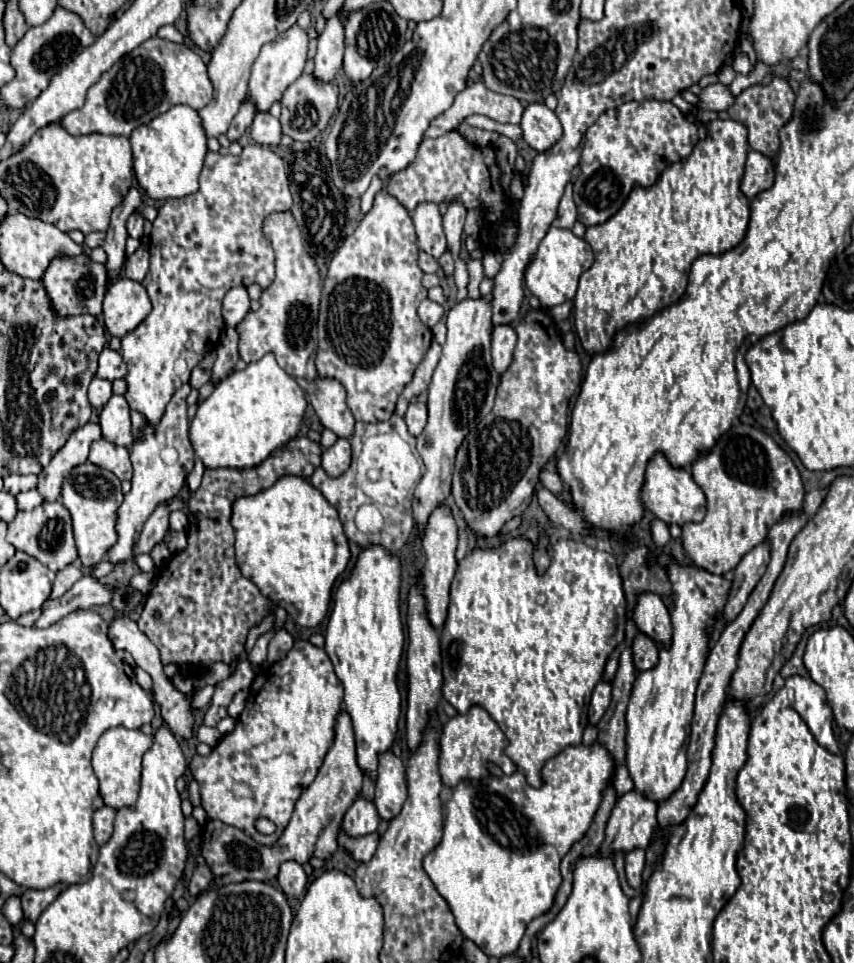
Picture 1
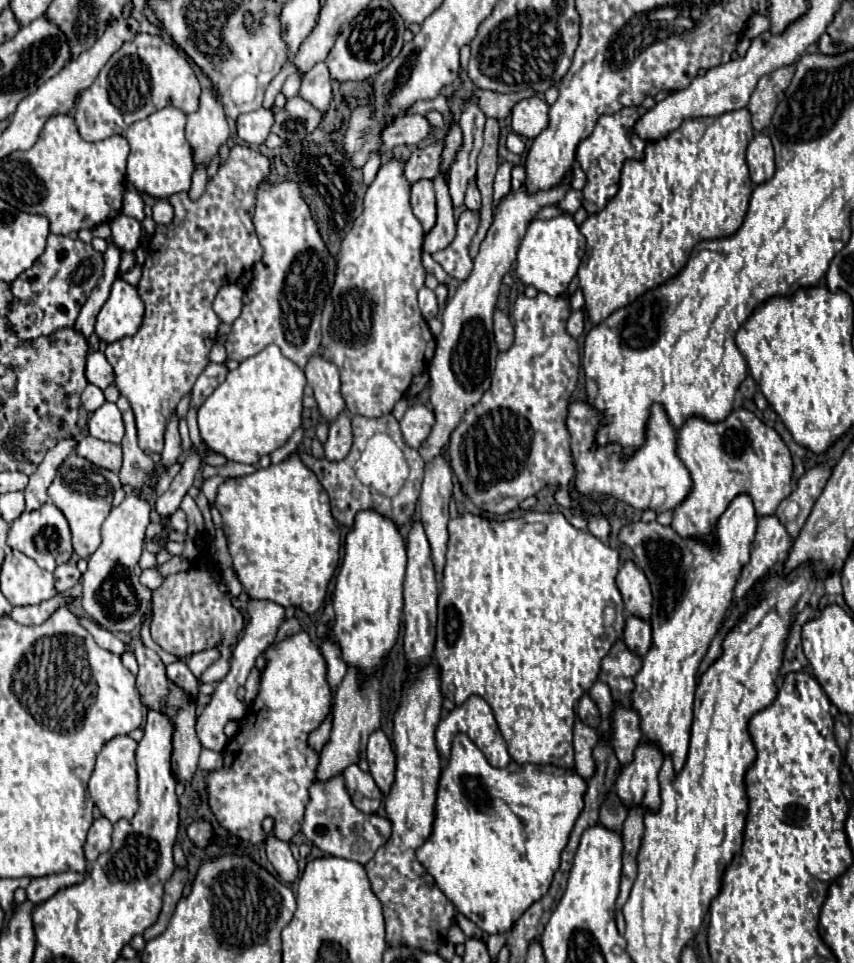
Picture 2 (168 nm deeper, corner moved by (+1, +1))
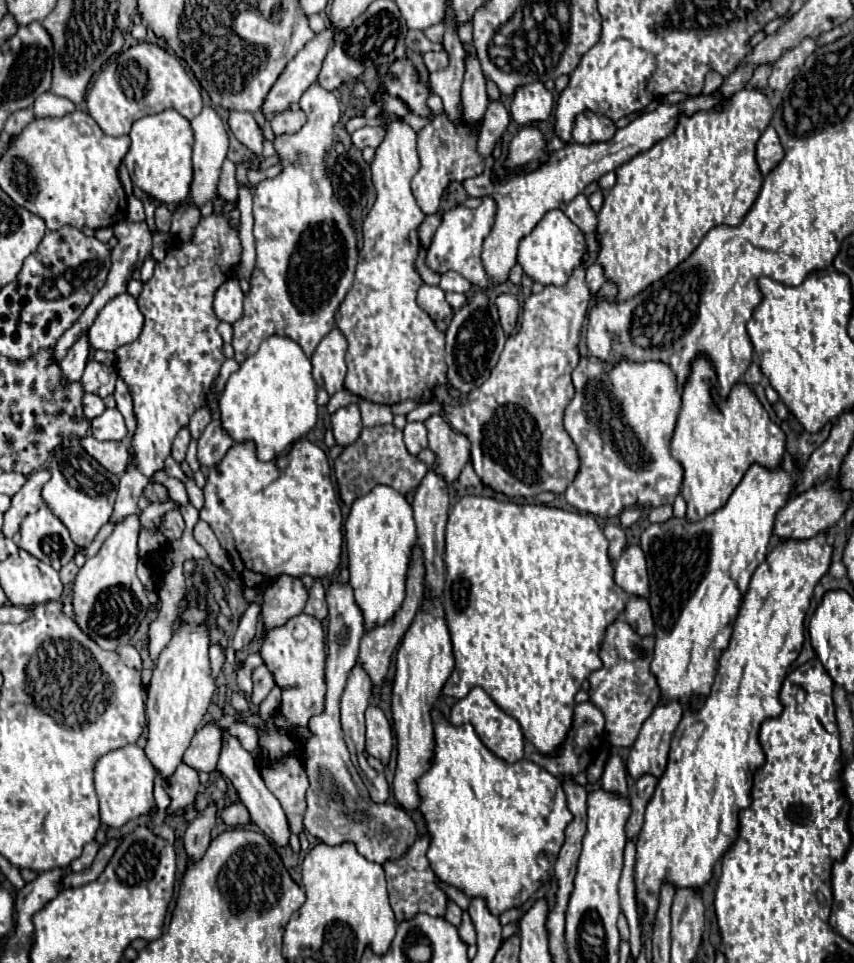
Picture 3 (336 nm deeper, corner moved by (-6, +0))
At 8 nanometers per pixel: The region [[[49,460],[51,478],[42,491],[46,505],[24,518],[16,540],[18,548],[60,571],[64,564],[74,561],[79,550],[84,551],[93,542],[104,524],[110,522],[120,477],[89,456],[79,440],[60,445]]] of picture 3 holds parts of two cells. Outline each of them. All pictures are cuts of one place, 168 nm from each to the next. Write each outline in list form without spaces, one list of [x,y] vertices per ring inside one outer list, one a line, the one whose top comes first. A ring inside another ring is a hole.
[[[79,440],[65,442],[50,457],[51,478],[43,487],[42,496],[51,512],[67,526],[74,544],[83,550],[93,542],[104,524],[110,522],[118,494],[120,477],[108,472],[81,447]]]
[[[46,505],[24,518],[16,540],[18,548],[57,571],[64,564],[74,561],[79,551],[67,526]]]

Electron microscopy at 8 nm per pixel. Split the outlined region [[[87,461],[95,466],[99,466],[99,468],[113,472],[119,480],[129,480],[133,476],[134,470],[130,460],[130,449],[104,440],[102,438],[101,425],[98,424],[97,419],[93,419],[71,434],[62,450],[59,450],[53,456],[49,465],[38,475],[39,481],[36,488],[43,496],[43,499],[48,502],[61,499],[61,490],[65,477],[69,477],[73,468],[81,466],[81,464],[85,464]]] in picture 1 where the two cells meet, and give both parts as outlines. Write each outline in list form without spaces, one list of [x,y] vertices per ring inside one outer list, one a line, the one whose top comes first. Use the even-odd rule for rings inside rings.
[[[93,419],[79,430],[75,430],[67,443],[53,456],[51,462],[38,475],[37,490],[43,499],[52,502],[61,499],[61,490],[65,477],[73,468],[88,461],[92,442],[102,438],[101,425]]]
[[[104,438],[92,442],[88,461],[99,468],[113,472],[119,480],[129,480],[133,476],[130,449],[114,445]]]

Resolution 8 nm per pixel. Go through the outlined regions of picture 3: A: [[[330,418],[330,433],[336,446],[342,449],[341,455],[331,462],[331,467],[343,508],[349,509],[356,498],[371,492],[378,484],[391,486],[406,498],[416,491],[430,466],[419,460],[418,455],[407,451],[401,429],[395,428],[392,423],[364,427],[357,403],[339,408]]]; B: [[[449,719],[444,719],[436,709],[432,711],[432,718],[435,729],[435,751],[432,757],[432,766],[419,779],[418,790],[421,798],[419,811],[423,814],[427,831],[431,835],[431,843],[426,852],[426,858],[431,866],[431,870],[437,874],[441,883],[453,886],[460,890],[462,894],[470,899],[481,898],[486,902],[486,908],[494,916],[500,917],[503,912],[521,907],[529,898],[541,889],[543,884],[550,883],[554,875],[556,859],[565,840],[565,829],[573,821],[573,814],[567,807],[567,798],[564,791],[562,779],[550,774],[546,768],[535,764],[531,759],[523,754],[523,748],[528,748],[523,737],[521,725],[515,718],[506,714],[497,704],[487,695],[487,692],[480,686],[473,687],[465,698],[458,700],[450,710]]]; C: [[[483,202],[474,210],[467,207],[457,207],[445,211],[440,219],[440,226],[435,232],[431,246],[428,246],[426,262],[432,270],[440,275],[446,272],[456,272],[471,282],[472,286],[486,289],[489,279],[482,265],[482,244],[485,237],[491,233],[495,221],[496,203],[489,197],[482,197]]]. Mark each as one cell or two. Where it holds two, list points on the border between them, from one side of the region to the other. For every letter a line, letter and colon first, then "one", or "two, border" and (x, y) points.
A: two, border (364, 427), (358, 437), (342, 449)
B: two, border (447, 721), (454, 725), (468, 722), (480, 741), (508, 763), (525, 757)
C: one

